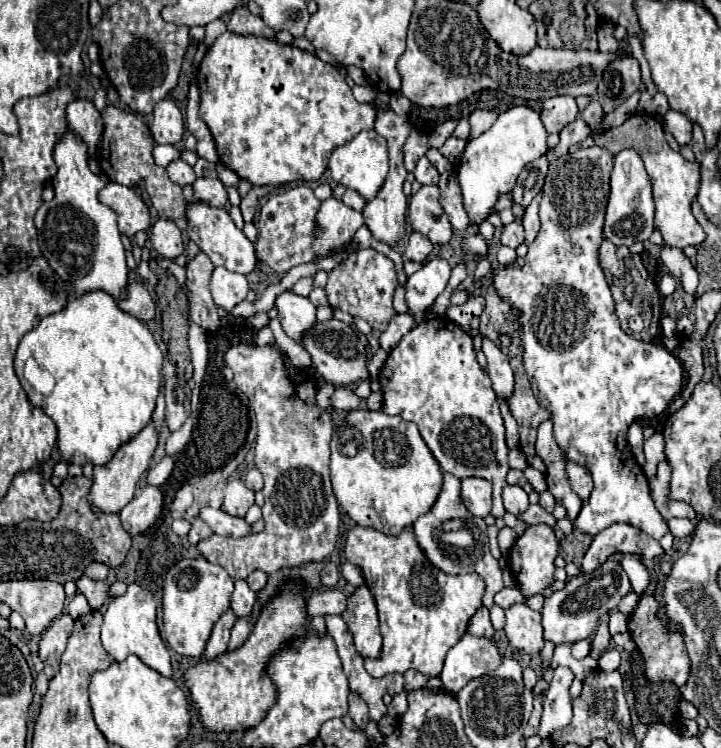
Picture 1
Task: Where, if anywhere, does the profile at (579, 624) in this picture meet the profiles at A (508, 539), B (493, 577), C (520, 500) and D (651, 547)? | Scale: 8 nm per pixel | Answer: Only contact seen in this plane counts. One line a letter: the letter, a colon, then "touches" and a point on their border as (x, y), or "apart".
A: apart
B: apart
C: apart
D: touches (596, 568)

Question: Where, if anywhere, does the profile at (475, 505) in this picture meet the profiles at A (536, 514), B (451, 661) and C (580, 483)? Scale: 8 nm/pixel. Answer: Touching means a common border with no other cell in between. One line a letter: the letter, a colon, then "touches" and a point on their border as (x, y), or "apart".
A: apart
B: apart
C: apart

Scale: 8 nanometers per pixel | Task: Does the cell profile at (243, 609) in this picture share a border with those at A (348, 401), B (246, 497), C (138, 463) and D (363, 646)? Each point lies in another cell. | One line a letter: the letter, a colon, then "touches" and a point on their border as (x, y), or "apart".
A: apart
B: apart
C: apart
D: apart

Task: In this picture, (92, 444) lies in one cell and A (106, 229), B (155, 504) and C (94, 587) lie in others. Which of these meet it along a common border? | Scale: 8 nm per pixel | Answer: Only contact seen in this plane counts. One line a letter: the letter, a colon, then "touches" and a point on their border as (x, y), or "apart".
A: touches (97, 290)
B: apart
C: apart

